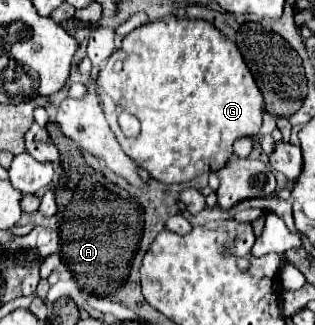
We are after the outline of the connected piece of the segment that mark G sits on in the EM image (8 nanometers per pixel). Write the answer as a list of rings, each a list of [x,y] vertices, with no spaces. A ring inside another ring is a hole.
[[[170,16],[132,30],[100,70],[96,92],[122,150],[146,168],[152,178],[164,184],[190,182],[198,174],[220,170],[232,156],[234,140],[240,136],[256,136],[262,126],[260,104],[264,108],[264,100],[252,72],[248,70],[238,46],[206,20]],[[122,112],[140,120],[142,128],[136,138],[128,138],[120,130],[118,116]]]

